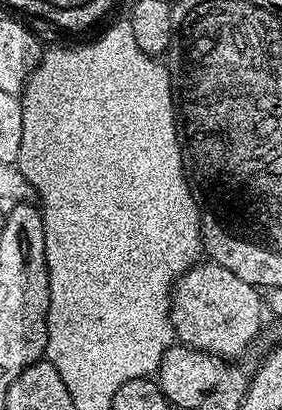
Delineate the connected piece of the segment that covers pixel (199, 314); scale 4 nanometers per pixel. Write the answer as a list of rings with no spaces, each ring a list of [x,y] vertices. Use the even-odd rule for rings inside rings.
[[[205,260],[174,284],[169,315],[180,345],[206,350],[217,358],[237,360],[261,330],[261,310],[263,314],[263,294],[258,287],[239,280],[235,272],[227,272],[219,263]]]

